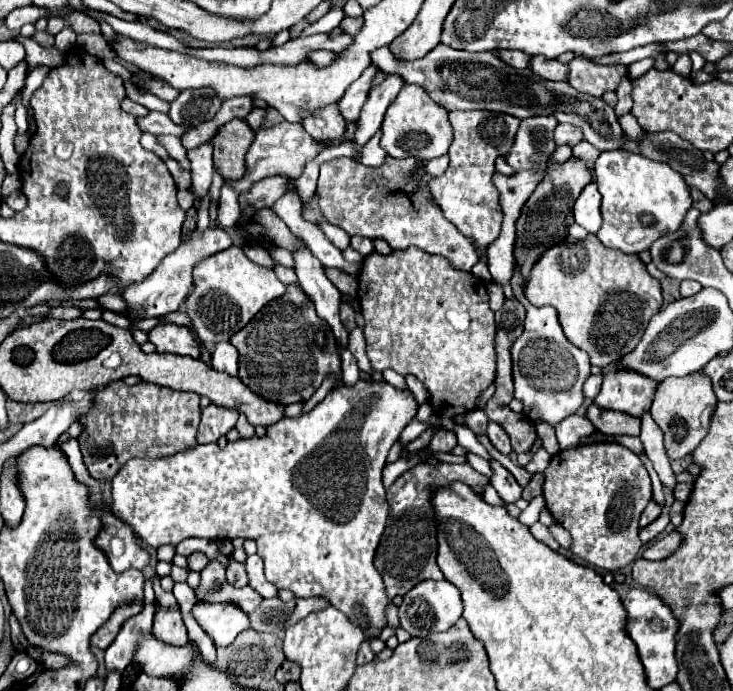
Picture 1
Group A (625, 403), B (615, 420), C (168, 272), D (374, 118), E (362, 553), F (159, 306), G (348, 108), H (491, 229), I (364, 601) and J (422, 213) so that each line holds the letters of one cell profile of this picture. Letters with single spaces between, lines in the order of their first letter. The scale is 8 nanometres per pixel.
A
B
C F
D
E I
G
H
J

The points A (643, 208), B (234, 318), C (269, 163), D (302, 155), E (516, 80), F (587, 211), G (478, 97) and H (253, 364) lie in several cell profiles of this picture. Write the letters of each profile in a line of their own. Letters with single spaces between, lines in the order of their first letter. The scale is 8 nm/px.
A
B
C D
E G
F
H

